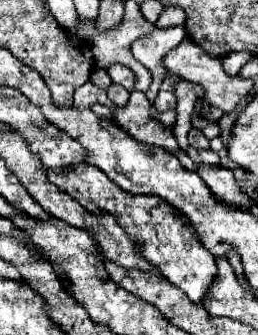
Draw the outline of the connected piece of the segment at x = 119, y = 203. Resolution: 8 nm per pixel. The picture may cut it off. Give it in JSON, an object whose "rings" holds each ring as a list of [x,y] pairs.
{"rings":[[[77,165],[65,175],[55,171],[47,173],[57,187],[77,199],[93,215],[113,215],[115,221],[129,233],[135,249],[159,265],[159,273],[183,289],[193,303],[203,305],[203,297],[209,293],[209,287],[215,281],[217,263],[215,257],[195,239],[189,221],[185,221],[185,217],[177,217],[169,203],[155,195],[133,195],[117,189],[117,185],[113,185],[113,181],[109,181],[109,177],[105,177],[105,173],[101,173],[101,169],[95,165]]]}

